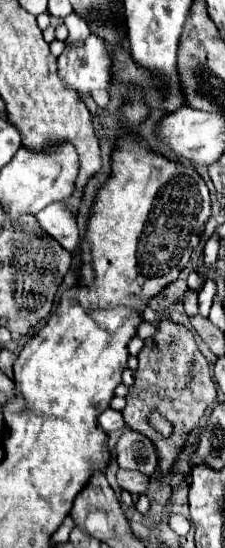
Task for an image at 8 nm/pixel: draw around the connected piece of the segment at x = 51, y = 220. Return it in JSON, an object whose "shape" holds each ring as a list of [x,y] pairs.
{"shape":[[[64,201],[50,203],[46,209],[36,213],[36,219],[38,219],[40,227],[48,235],[52,235],[66,251],[70,251],[70,253],[76,251],[78,241],[80,241],[76,215],[72,215],[72,211],[68,211],[68,207],[64,207]]]}

